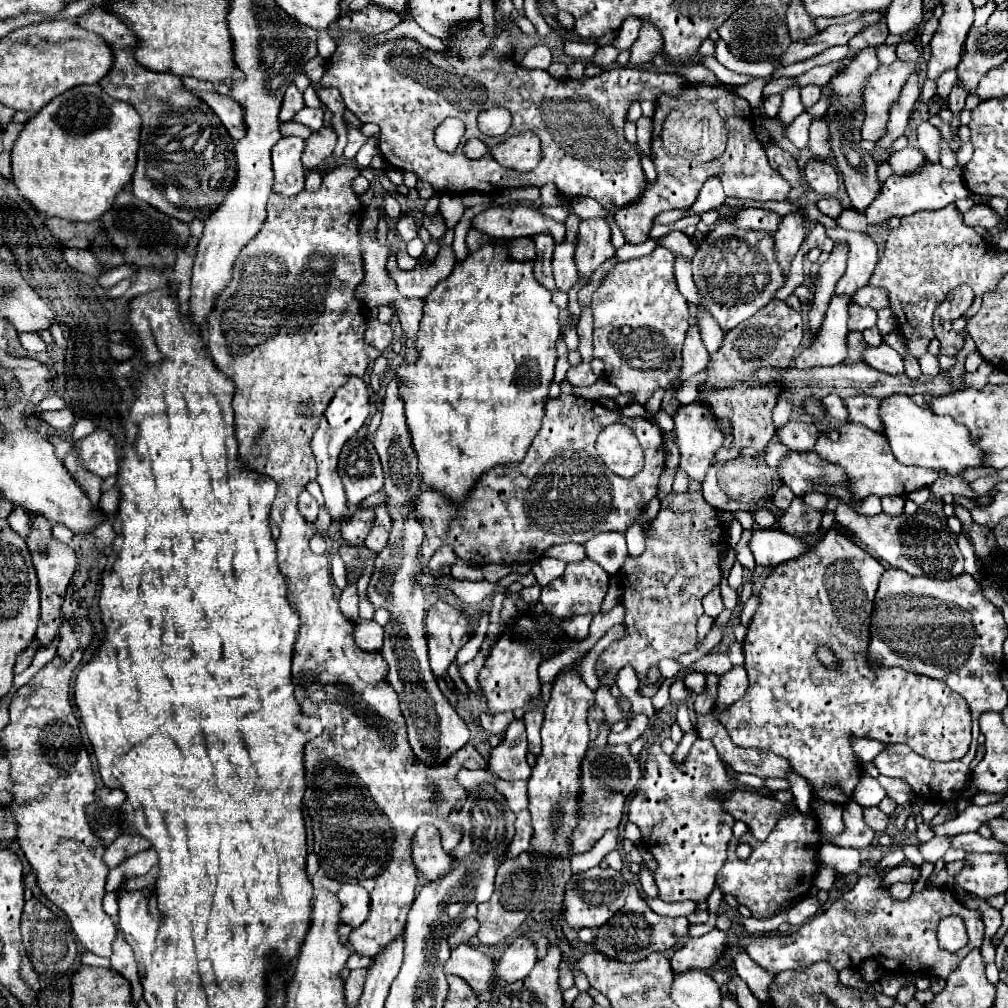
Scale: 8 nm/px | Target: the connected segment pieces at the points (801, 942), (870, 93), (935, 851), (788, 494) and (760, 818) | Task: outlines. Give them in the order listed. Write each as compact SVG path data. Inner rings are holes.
M862 862L858 866L858 882L852 890L844 892L828 910L814 916L810 922L804 922L792 934L762 934L762 936L744 936L740 934L740 948L766 972L780 974L782 970L800 970L818 960L830 962L836 970L858 968L864 960L876 960L884 970L896 974L934 974L948 978L958 966L960 960L972 950L980 948L984 942L984 924L976 910L966 908L958 902L946 888L926 888L920 894L912 894L910 900L896 902L886 894L886 888L880 888L882 874L870 864ZM946 916L960 916L966 926L968 944L958 952L946 952L938 946L936 928Z
M896 60L890 66L880 66L868 80L864 88L864 124L862 124L862 138L864 140L878 140L884 134L888 108L896 102L908 72L920 70L918 62L902 62Z
M934 836L926 844L920 844L920 850L922 850L924 860L926 862L932 862L932 864L936 864L944 856L944 852L948 848L950 848L950 838L938 838L938 836Z
M780 486L774 496L772 496L772 504L778 508L778 510L786 510L790 506L790 502L794 500L794 492L790 488L784 488Z
M740 788L726 796L724 808L736 820L746 822L758 840L764 840L768 836L768 832L772 832L772 828L778 824L782 814L786 812L784 810L786 806L782 802L778 802L770 796L740 790Z

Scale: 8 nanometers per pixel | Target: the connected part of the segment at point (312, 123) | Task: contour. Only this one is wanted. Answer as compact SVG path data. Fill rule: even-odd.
M304 108L292 120L308 126L314 132L314 130L318 130L324 124L324 112L318 110L318 108Z

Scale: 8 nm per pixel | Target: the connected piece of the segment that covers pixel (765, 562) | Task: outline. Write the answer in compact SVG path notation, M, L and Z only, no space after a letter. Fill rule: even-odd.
M756 528L748 542L758 566L778 566L806 552L806 546L794 536L784 536L776 528Z

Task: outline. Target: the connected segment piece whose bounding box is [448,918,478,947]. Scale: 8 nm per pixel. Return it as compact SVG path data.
M466 918L458 926L458 930L449 936L448 943L452 947L457 946L460 942L468 942L476 932L478 932L478 920L476 918Z

